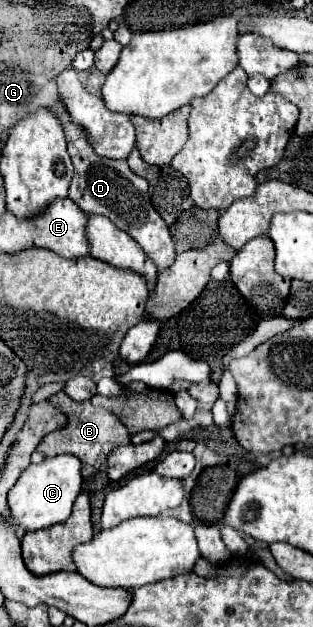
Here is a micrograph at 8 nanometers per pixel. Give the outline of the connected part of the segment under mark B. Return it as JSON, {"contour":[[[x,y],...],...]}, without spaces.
{"contour":[[[59,391],[59,393],[51,395],[47,401],[67,415],[66,426],[46,435],[37,448],[39,451],[43,451],[47,457],[61,455],[61,453],[77,455],[81,459],[81,463],[83,463],[83,473],[93,475],[103,467],[103,463],[107,461],[107,455],[115,447],[131,443],[131,435],[125,429],[125,425],[119,421],[119,417],[115,417],[111,411],[107,411],[103,407],[91,405],[89,399],[77,403],[77,401],[69,399],[63,391]]]}

